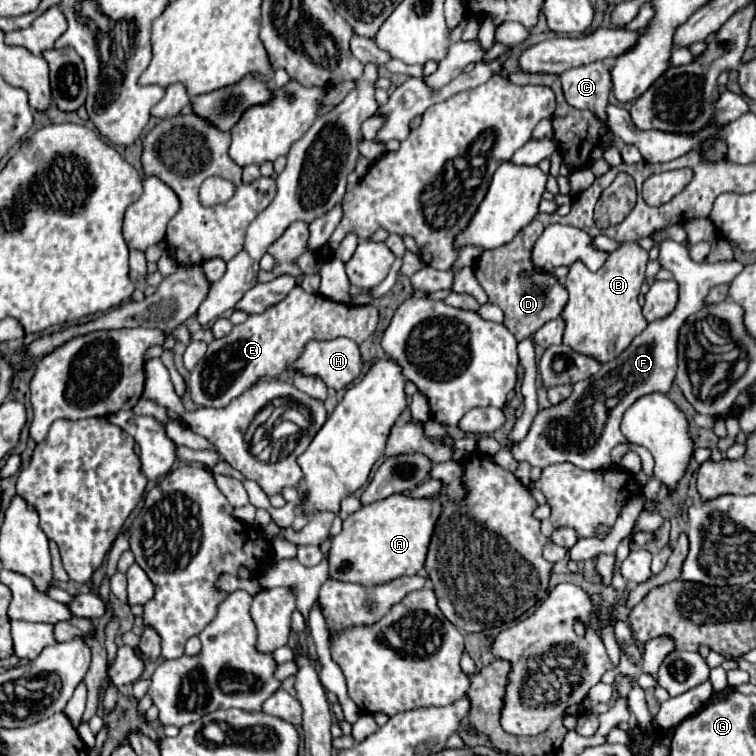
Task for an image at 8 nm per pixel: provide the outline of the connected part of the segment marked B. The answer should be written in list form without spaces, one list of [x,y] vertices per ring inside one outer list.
[[[623,242],[621,248],[609,254],[605,266],[597,272],[591,272],[585,264],[575,262],[569,268],[565,286],[569,290],[569,302],[563,310],[563,320],[567,324],[563,342],[575,352],[581,352],[599,364],[615,360],[647,326],[641,306],[639,306],[639,288],[645,280],[647,252],[635,242]]]

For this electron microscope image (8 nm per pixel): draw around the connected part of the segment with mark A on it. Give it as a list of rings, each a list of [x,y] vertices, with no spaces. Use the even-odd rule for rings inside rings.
[[[393,494],[363,506],[343,522],[343,530],[333,538],[329,550],[329,576],[343,582],[383,584],[399,576],[417,574],[427,556],[435,524],[443,512],[439,500]]]

